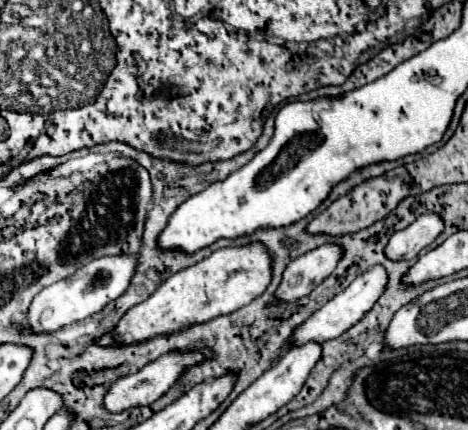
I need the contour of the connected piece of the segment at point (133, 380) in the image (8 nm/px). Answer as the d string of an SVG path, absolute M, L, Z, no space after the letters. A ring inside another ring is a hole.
M170 352L162 358L158 358L154 364L148 364L144 366L140 372L136 374L130 374L130 376L124 376L124 378L118 378L106 392L104 396L104 408L112 414L118 414L118 412L124 412L124 410L130 410L130 408L140 408L140 406L148 406L152 404L154 400L158 400L178 378L180 374L184 372L186 366L192 366L192 364L198 364L202 362L202 352Z

